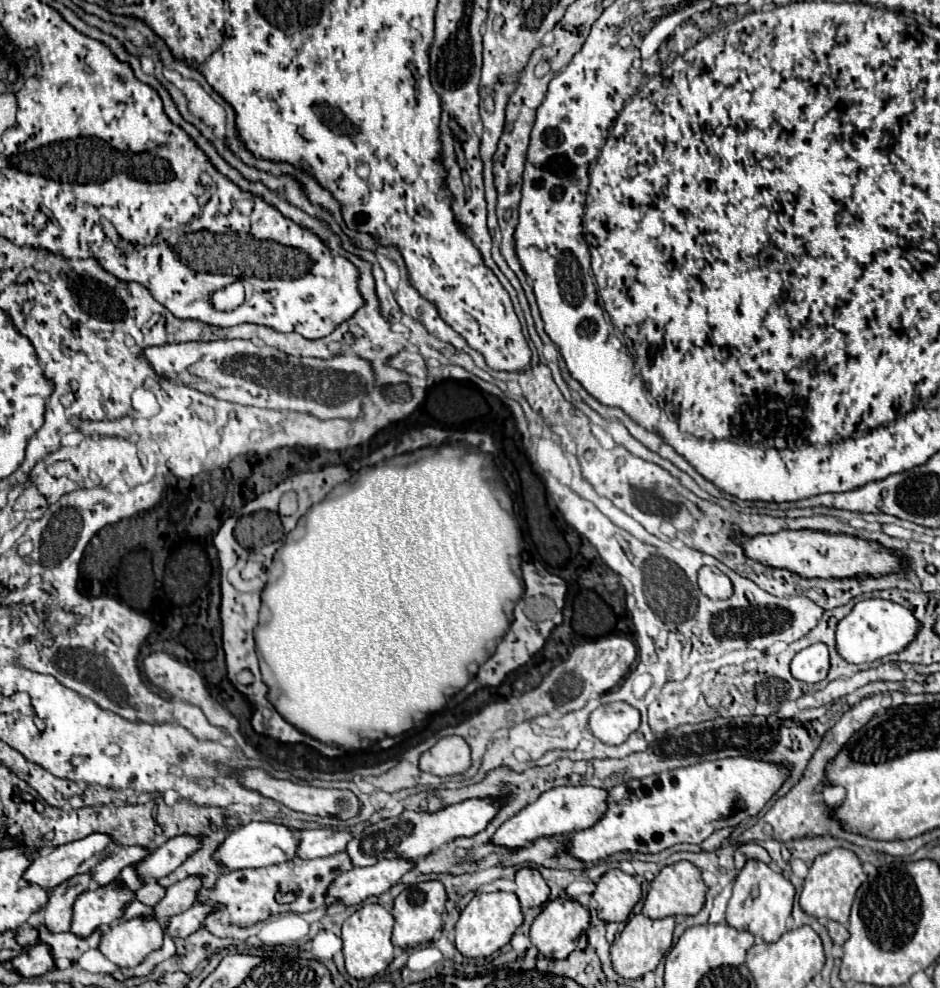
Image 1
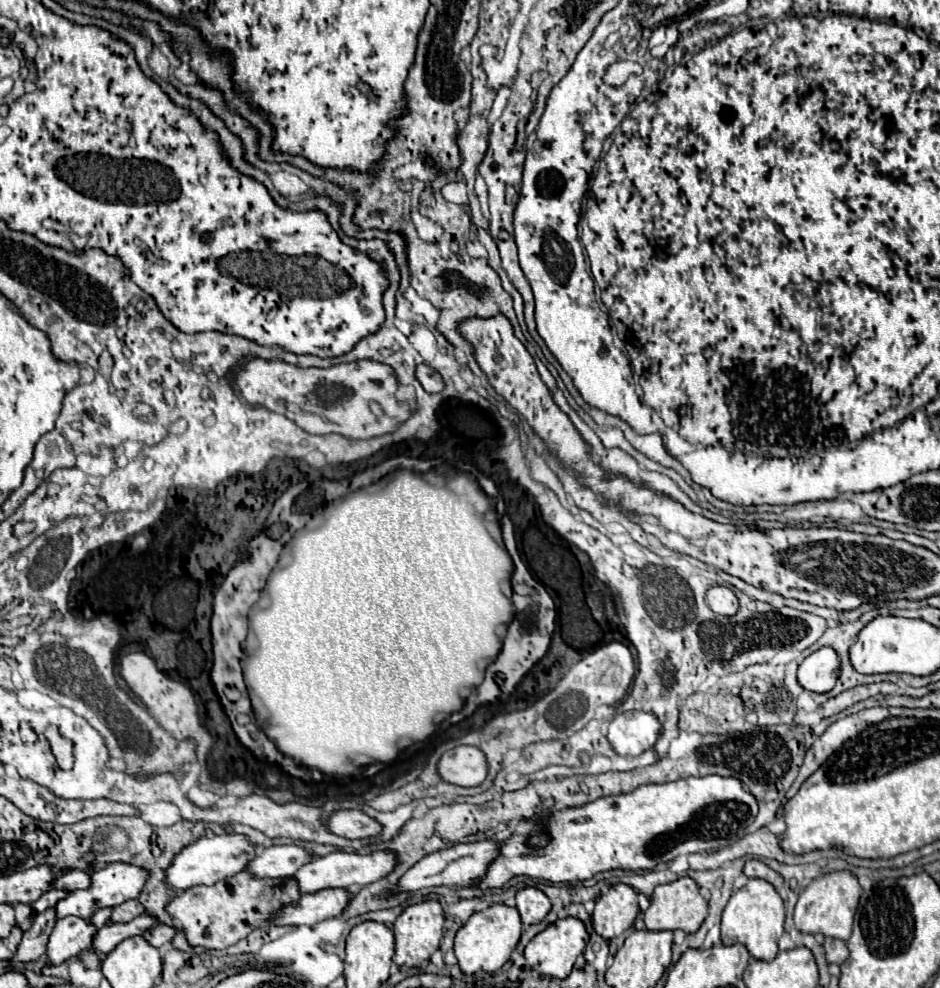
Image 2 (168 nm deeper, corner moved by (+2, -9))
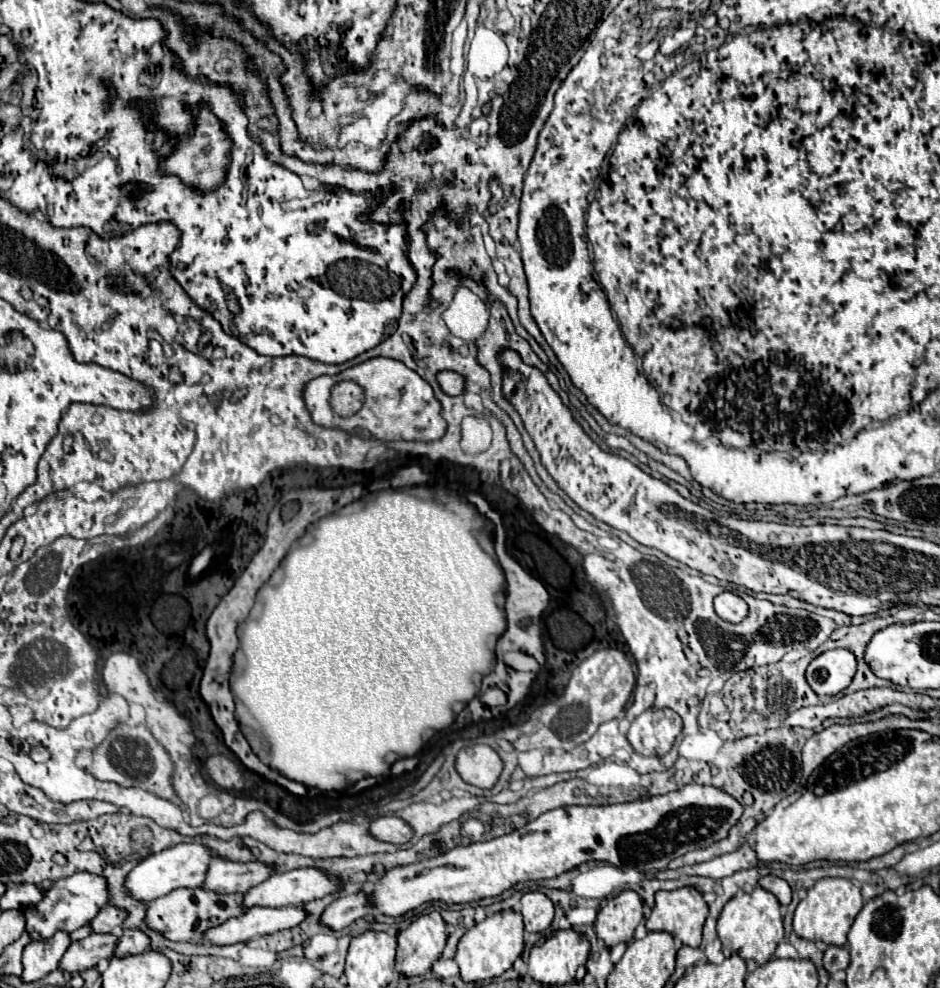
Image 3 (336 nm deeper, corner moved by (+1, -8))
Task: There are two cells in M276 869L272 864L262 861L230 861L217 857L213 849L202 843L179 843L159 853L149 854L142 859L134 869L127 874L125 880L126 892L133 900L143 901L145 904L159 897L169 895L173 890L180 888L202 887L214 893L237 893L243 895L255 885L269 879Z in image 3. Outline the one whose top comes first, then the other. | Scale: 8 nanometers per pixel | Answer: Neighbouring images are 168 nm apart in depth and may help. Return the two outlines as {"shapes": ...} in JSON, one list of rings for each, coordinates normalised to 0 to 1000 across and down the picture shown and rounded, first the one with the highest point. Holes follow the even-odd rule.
{"shapes":[[[[209,852],[190,853],[186,857],[180,857],[169,863],[159,864],[135,885],[134,903],[141,911],[152,912],[155,915],[180,906],[186,900],[215,898],[223,872],[230,867],[227,859]]],[[[230,867],[223,872],[215,899],[223,900],[228,904],[252,904],[259,906],[271,896],[286,890],[294,880],[289,874],[279,871],[245,871]]]]}

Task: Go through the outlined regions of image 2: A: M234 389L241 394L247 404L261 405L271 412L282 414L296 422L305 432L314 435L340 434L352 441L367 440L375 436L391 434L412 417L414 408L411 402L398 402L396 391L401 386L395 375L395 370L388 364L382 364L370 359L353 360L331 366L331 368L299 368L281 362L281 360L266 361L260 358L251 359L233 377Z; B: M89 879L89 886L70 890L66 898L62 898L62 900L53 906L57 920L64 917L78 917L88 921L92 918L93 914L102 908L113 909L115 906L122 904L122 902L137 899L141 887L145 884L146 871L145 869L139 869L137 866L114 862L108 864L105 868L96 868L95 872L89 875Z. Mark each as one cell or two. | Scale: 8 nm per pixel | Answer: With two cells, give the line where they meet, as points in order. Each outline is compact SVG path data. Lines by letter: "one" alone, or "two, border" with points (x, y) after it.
A: one
B: one

